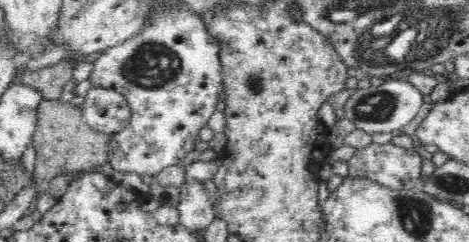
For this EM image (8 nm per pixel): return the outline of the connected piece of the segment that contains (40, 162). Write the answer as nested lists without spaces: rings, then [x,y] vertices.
[[[44,99],[38,104],[38,122],[33,136],[36,152],[34,169],[35,200],[30,203],[24,215],[31,215],[36,209],[37,198],[50,189],[50,180],[61,174],[79,171],[87,172],[95,166],[108,162],[110,135],[94,130],[83,120],[81,108],[58,100]]]

